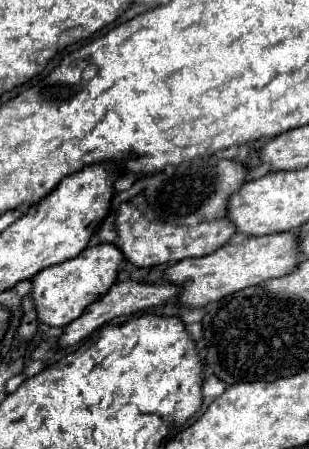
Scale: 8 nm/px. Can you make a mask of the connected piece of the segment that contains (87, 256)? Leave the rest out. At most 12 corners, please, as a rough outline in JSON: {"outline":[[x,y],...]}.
{"outline":[[88,246],[32,278],[40,324],[62,328],[116,280],[116,246]]}

